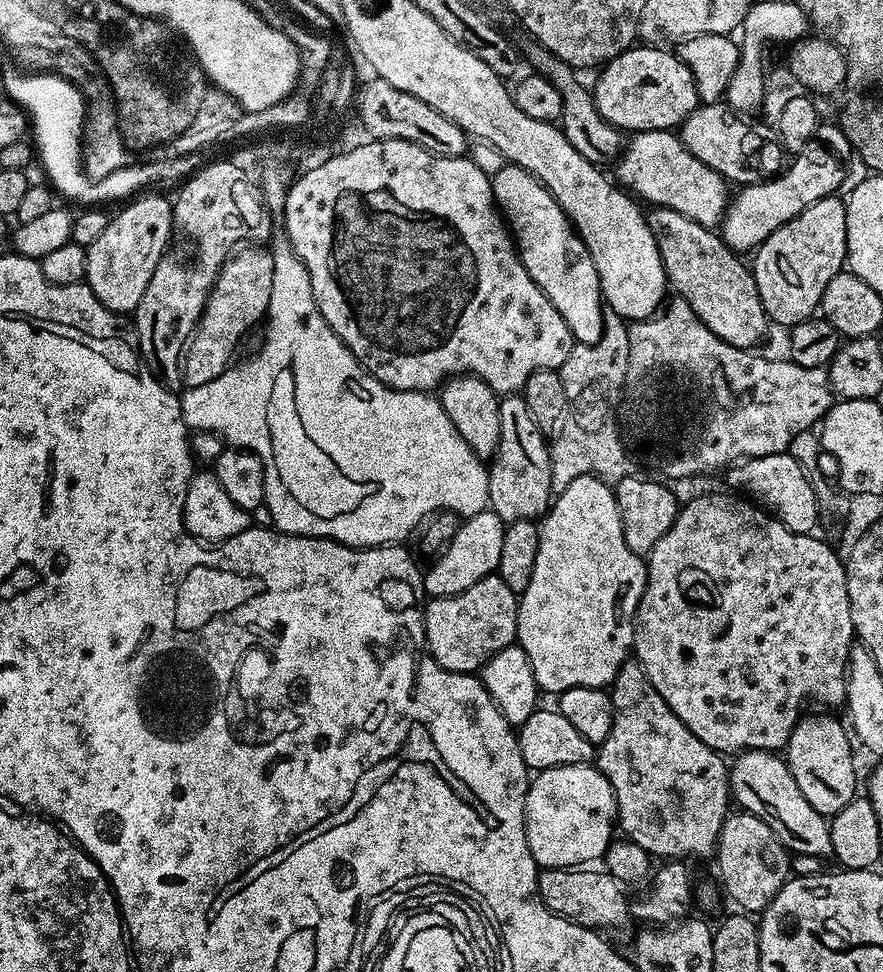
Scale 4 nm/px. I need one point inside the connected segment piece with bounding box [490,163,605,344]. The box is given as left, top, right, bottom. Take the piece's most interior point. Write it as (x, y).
(553, 254)

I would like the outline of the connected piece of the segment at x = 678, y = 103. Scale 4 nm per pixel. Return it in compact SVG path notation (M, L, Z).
M633 46L618 54L599 69L600 77L596 88L591 89L592 101L596 104L598 114L615 128L628 134L649 132L650 130L676 130L683 125L685 118L700 104L696 93L696 79L690 69L680 61L675 51L663 52L660 46Z

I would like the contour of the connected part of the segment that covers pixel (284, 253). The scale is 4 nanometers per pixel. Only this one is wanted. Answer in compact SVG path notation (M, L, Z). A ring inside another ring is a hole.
M280 238L273 256L273 285L270 289L270 300L264 328L264 345L253 354L249 360L241 364L233 363L227 367L220 377L212 382L203 383L187 389L180 396L182 418L189 429L200 432L217 432L229 440L229 445L240 450L247 450L259 456L264 463L265 470L265 505L273 514L274 525L279 531L288 532L291 536L321 536L324 540L337 540L347 548L382 548L385 544L400 544L417 531L418 525L425 518L447 510L455 512L457 517L467 518L485 511L488 503L488 468L485 461L475 456L466 446L466 438L458 434L454 422L446 414L439 399L427 392L397 392L395 388L388 388L381 380L375 380L366 369L354 358L351 350L340 341L338 334L322 318L316 305L314 290L310 286L310 274L306 266L298 259L287 239Z

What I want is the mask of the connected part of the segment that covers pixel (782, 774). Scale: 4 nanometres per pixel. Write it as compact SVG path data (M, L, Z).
M745 750L733 760L736 761L731 761L728 774L731 799L735 803L737 800L743 811L762 818L789 853L816 855L827 861L832 856L829 821L806 802L806 794L798 790L798 782L794 782L794 774L790 774L787 759L776 752Z

